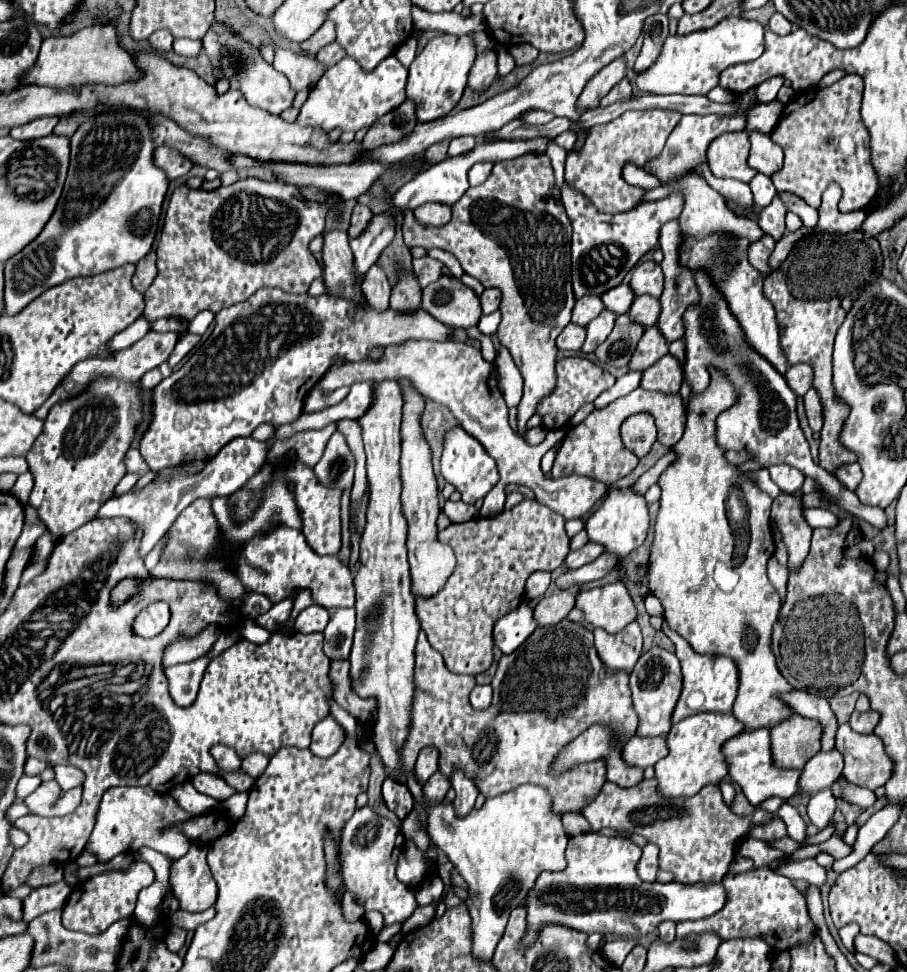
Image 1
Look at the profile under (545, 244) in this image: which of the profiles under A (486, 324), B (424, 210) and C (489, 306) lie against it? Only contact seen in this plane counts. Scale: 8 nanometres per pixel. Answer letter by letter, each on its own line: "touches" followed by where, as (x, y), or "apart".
A: touches (500, 320)
B: touches (433, 226)
C: touches (500, 293)

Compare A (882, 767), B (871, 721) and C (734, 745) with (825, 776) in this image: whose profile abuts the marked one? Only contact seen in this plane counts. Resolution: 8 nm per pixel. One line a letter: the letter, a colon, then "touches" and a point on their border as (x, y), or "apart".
A: touches (842, 757)
B: apart
C: touches (799, 782)

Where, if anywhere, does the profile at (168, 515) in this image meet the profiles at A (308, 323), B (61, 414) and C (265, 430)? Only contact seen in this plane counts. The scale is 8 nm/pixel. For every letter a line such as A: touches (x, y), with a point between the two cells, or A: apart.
A: touches (227, 443)
B: touches (102, 505)
C: touches (258, 440)

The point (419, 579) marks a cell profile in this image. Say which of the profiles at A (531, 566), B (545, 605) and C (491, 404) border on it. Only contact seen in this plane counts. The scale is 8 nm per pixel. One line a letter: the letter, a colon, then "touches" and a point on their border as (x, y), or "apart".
A: touches (450, 574)
B: apart
C: touches (413, 388)

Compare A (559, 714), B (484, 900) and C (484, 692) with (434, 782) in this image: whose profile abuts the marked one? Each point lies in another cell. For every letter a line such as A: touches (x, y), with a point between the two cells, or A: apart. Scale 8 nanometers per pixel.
A: touches (443, 772)
B: touches (435, 801)
C: apart

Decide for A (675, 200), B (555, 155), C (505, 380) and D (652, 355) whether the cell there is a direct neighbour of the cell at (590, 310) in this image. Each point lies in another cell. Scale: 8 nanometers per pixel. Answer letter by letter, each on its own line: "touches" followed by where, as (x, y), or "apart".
A: touches (587, 295)
B: apart
C: apart
D: apart

